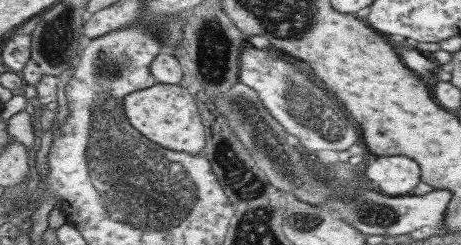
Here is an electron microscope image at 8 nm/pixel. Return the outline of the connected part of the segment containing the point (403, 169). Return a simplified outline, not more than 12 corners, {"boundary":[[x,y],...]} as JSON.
{"boundary":[[380,156],[365,176],[389,196],[412,194],[420,166]]}

